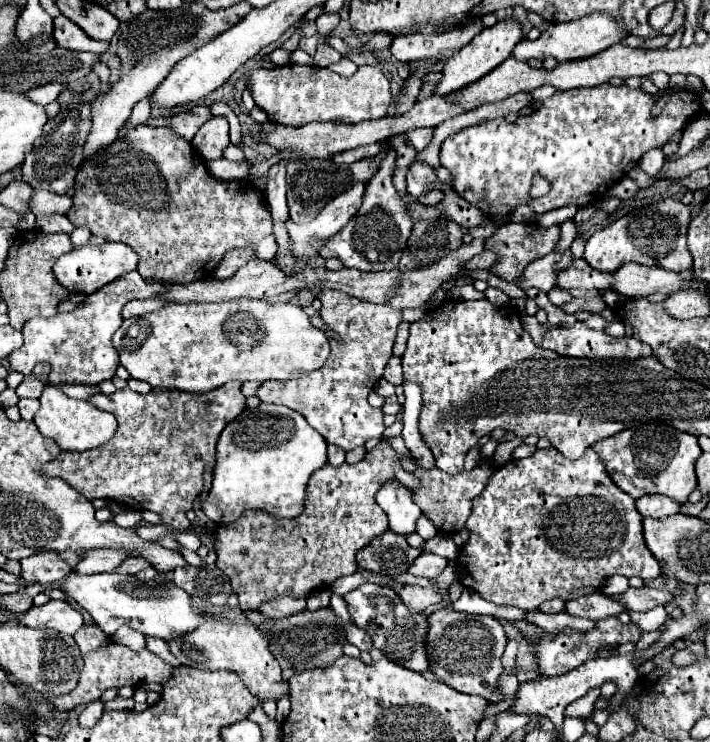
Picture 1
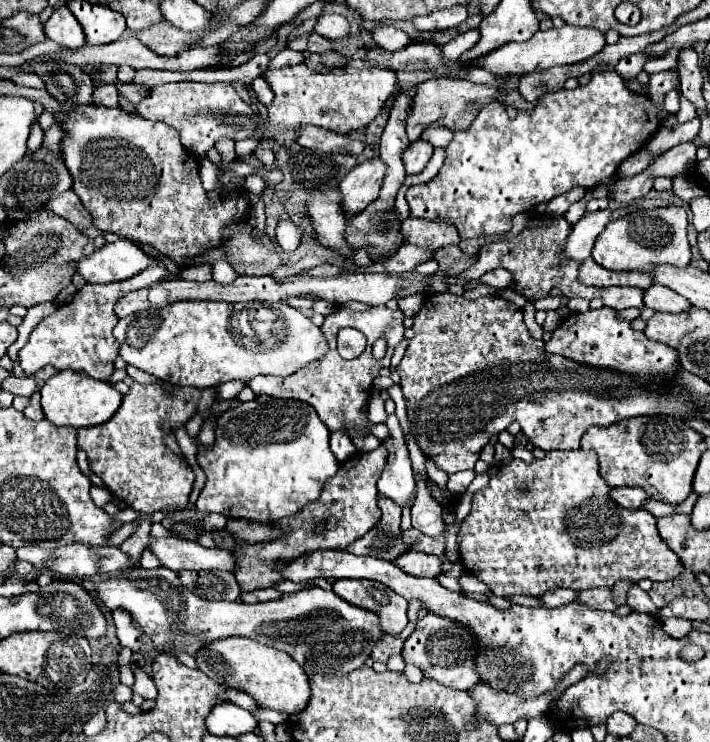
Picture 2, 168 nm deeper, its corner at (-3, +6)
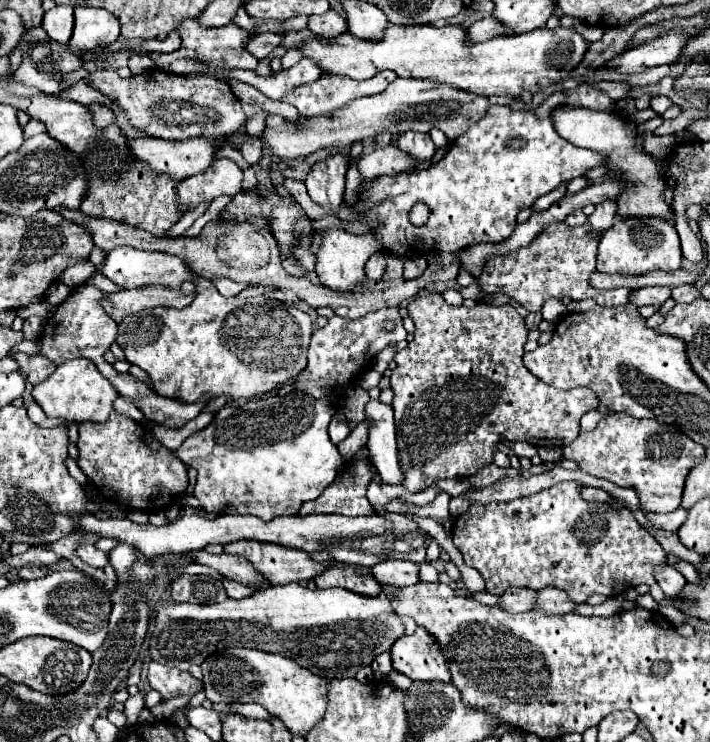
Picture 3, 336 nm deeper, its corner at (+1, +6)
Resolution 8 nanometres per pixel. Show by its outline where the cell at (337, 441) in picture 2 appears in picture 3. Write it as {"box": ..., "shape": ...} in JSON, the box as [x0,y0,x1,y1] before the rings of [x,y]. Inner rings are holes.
{"box":[330,421,350,445],"shape":[[[330,421],[330,439],[334,445],[338,445],[340,441],[344,441],[348,437],[350,429],[346,427],[346,423],[340,423],[340,421]]]}

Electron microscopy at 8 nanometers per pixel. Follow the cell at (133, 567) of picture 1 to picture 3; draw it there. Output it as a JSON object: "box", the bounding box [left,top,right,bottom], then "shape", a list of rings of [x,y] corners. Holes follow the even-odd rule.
{"box":[76,543,108,569],"shape":[[[82,543],[82,545],[78,545],[76,553],[78,553],[78,557],[84,563],[88,563],[88,565],[92,565],[96,569],[104,569],[108,565],[108,553],[100,551],[94,543]]]}

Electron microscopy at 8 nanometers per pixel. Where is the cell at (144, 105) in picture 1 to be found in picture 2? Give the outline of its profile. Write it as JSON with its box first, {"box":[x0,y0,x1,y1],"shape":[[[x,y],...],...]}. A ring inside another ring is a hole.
{"box":[113,81,148,101],"shape":[[[120,81],[113,82],[118,91],[128,97],[130,101],[140,101],[140,97],[146,97],[148,87],[146,85],[136,85],[136,83],[120,83]]]}

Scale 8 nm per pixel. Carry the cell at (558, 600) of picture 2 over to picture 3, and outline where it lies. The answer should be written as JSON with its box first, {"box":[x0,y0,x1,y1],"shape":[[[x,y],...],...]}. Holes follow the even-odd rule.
{"box":[498,589,538,613],"shape":[[[508,589],[498,605],[502,605],[502,609],[510,609],[514,613],[526,613],[526,611],[532,611],[536,609],[536,601],[538,601],[538,591],[534,589]]]}

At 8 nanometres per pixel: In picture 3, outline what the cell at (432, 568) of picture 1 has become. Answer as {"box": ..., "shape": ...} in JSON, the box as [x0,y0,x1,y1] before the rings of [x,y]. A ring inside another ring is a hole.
{"box":[372,559,420,587],"shape":[[[388,559],[388,561],[374,565],[372,573],[374,573],[374,577],[378,577],[378,583],[384,583],[384,585],[404,587],[404,585],[420,583],[420,579],[418,579],[420,565],[412,563],[412,561]]]}

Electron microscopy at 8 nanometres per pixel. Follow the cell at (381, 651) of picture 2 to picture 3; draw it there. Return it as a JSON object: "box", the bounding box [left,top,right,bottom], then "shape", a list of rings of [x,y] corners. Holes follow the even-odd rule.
{"box":[372,651,392,673],"shape":[[[390,651],[380,653],[374,661],[372,661],[372,669],[374,671],[382,671],[382,673],[390,673],[392,671],[392,659],[390,659]]]}

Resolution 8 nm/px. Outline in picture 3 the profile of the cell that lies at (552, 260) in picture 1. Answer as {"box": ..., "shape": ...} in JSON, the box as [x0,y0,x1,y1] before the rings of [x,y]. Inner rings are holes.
{"box":[588,201,616,233],"shape":[[[606,201],[606,203],[600,203],[594,213],[588,217],[588,225],[590,225],[590,231],[592,233],[604,233],[606,229],[610,229],[616,221],[616,201]]]}

